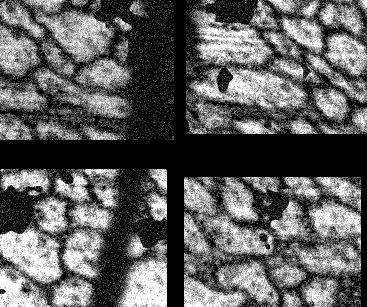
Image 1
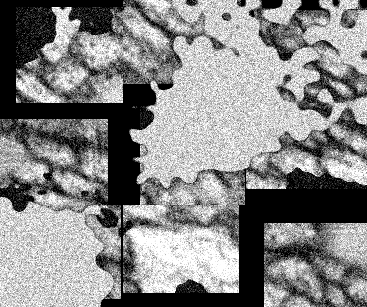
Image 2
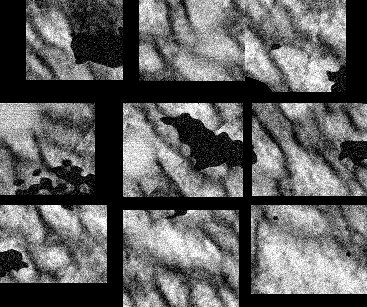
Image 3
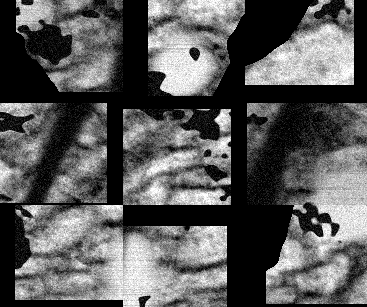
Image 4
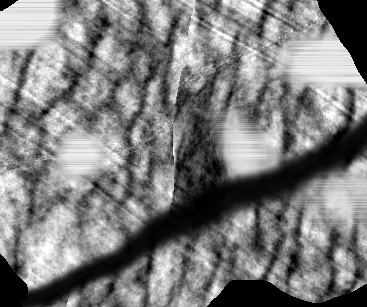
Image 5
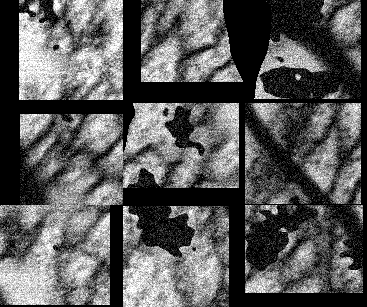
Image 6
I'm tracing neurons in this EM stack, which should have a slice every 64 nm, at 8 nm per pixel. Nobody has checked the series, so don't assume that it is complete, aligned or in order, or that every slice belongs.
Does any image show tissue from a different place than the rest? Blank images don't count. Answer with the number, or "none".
none

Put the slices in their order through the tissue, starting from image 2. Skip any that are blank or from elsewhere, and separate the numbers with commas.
2, 4, 1, 3, 5, 6

